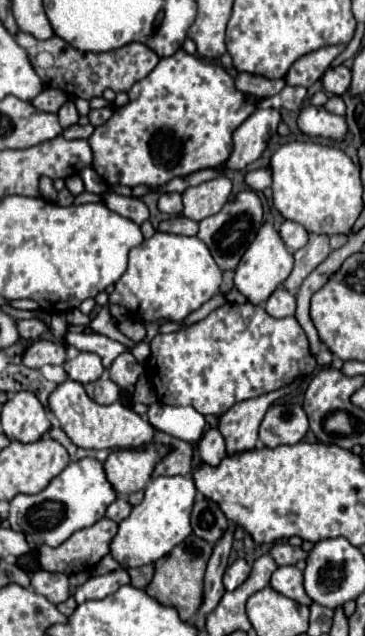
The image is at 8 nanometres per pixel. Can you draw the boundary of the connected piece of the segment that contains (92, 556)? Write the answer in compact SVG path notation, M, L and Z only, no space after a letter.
M103 517L95 525L75 531L63 545L39 549L41 569L73 575L91 569L101 557L109 553L109 543L117 531L117 523Z

